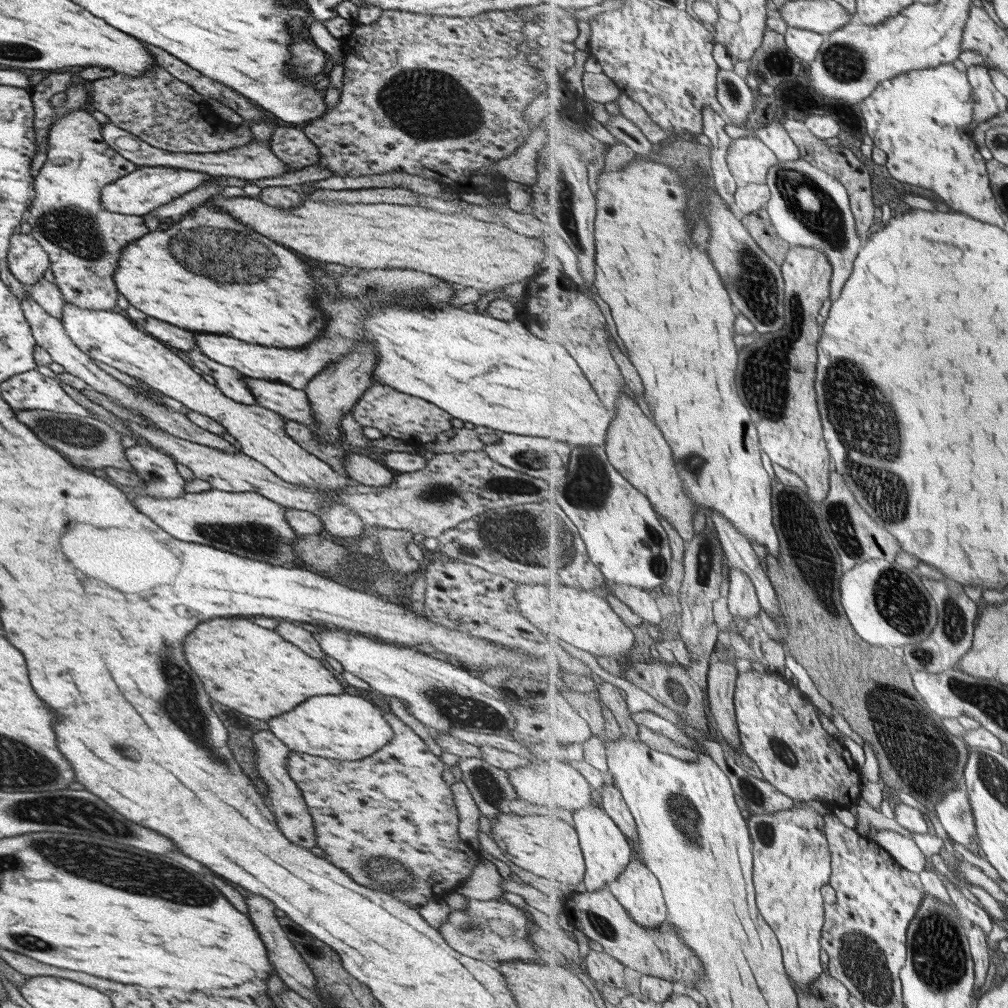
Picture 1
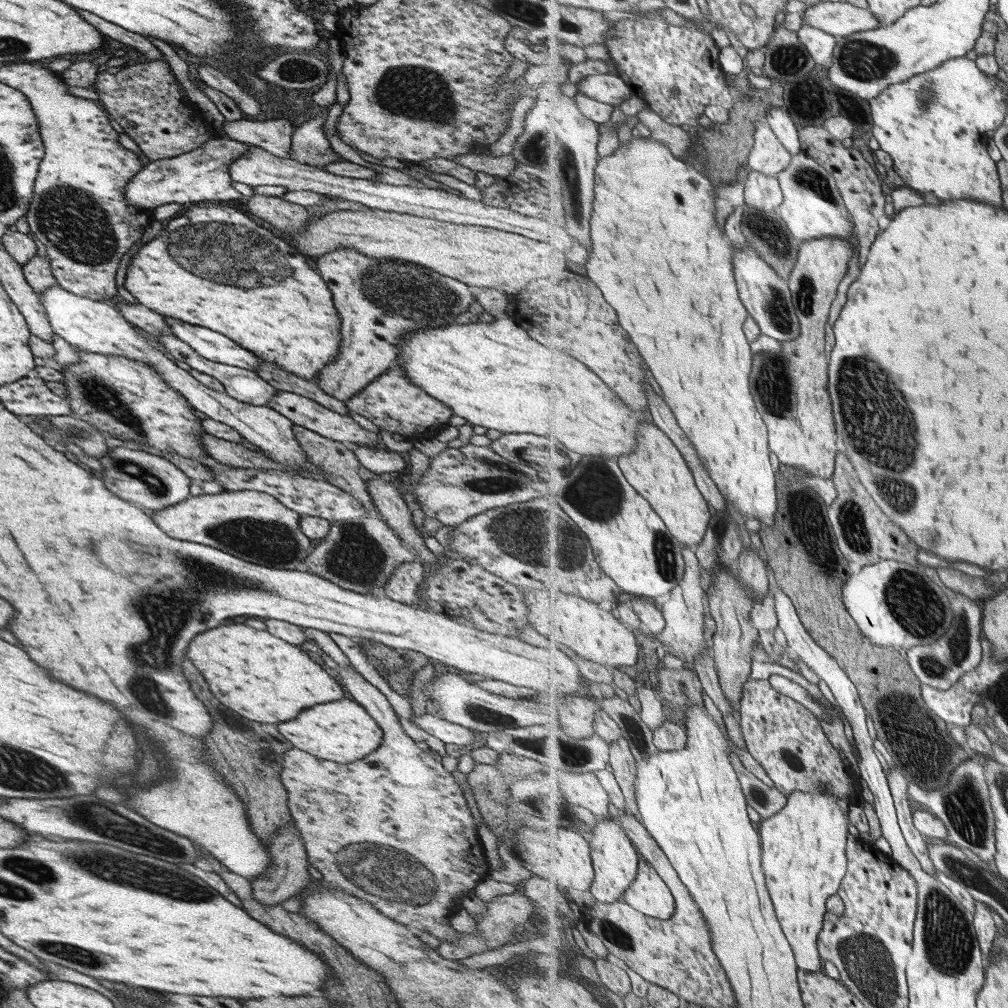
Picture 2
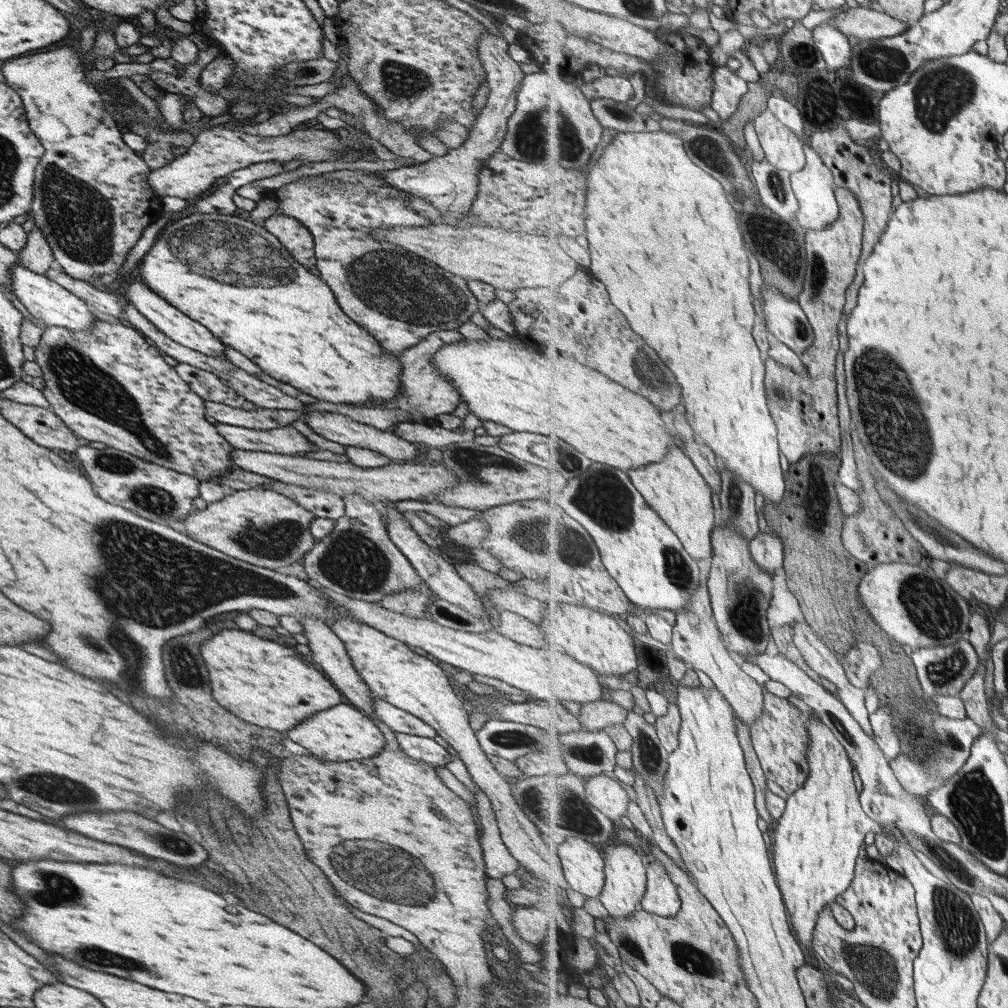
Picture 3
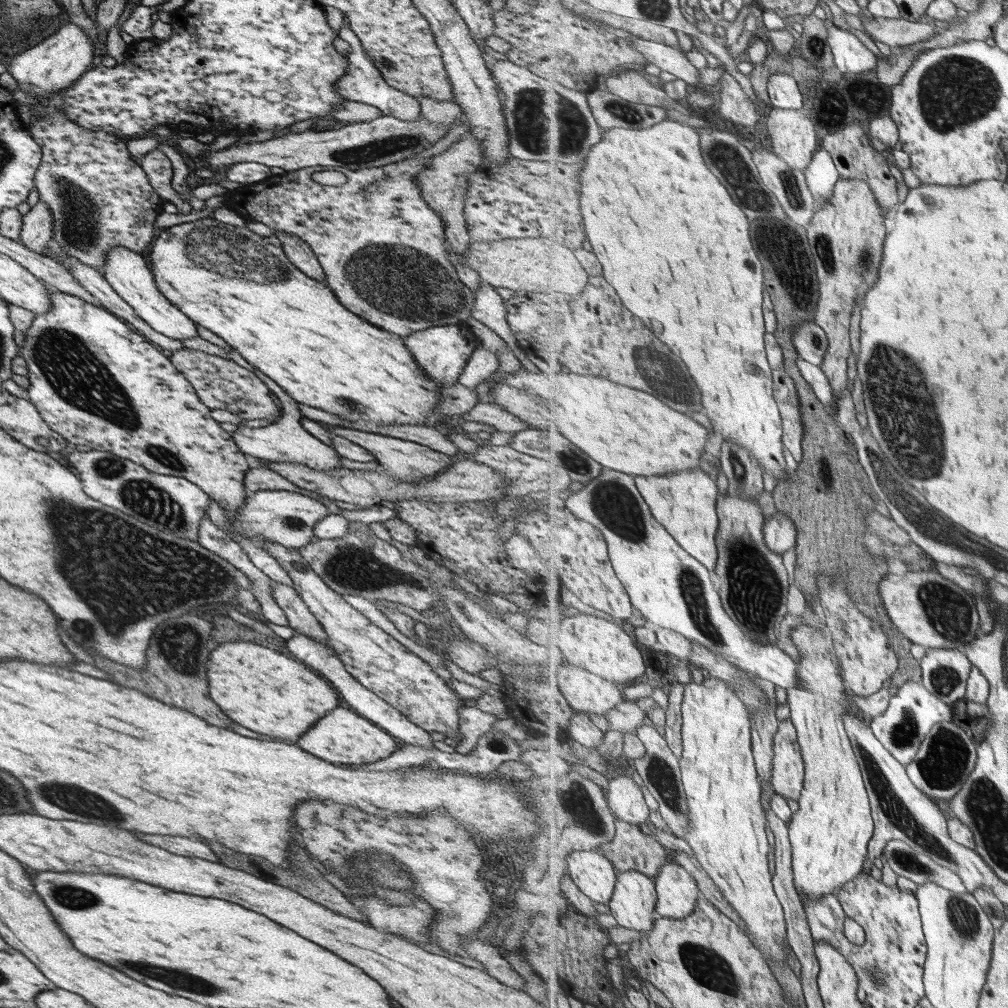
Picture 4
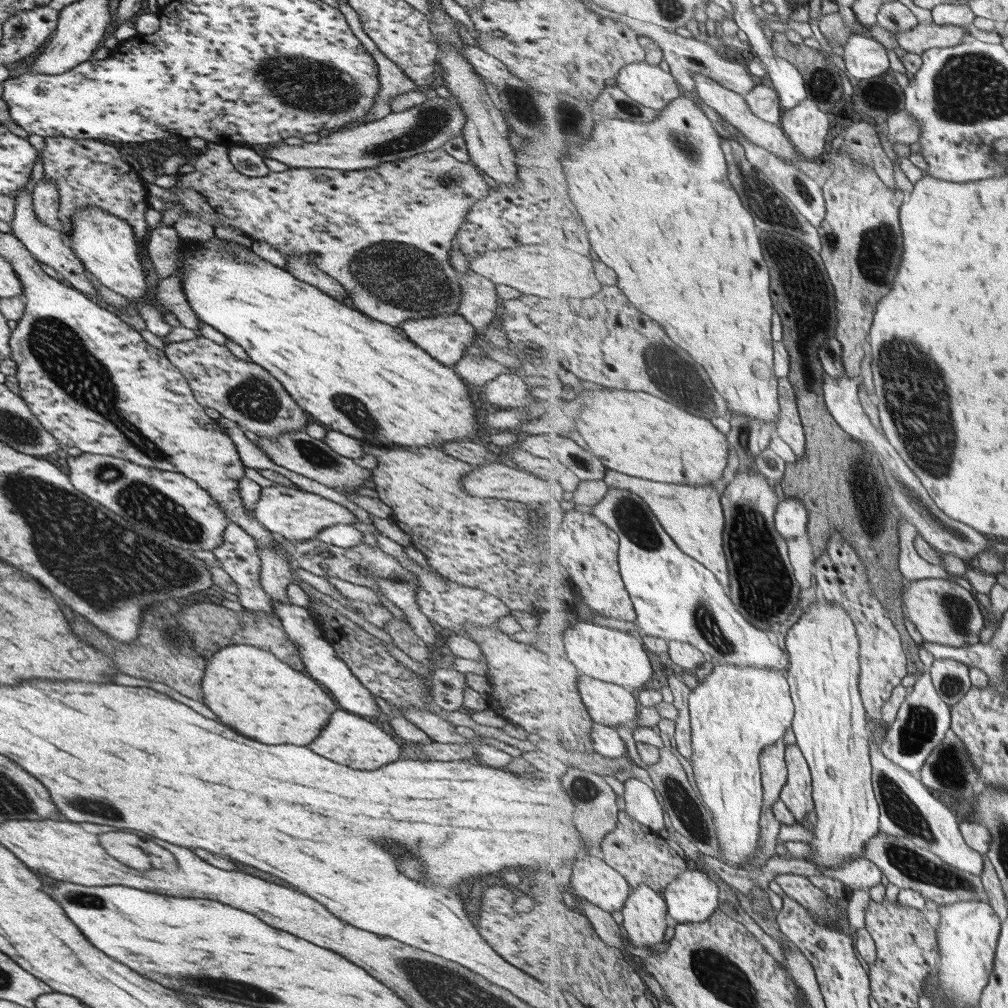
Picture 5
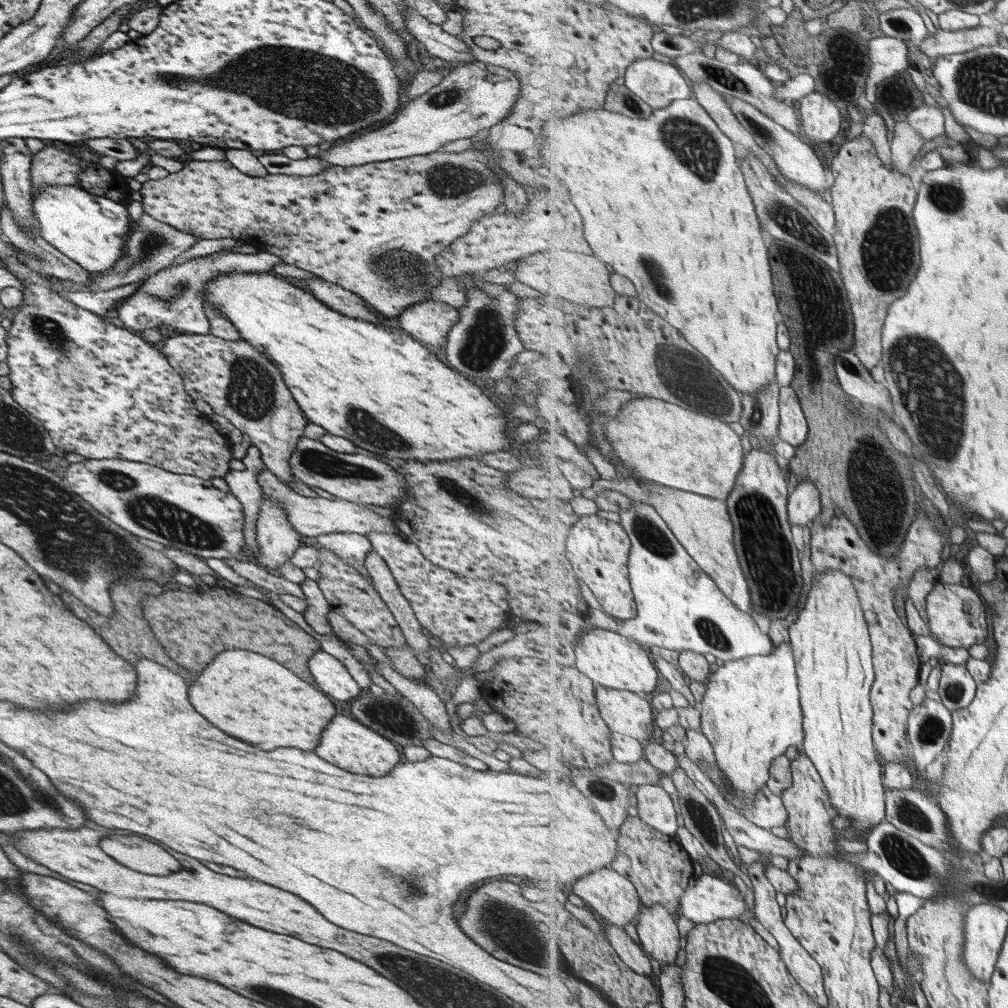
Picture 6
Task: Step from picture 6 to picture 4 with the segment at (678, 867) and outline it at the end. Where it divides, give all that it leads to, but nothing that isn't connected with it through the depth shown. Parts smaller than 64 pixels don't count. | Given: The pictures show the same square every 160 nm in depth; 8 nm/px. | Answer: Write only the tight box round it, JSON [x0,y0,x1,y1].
[599,818,672,879]

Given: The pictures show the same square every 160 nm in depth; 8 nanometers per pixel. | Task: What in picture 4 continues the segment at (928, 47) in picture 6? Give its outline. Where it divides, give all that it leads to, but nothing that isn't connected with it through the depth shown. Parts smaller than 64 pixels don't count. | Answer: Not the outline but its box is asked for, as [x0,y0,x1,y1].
[863,16,937,47]

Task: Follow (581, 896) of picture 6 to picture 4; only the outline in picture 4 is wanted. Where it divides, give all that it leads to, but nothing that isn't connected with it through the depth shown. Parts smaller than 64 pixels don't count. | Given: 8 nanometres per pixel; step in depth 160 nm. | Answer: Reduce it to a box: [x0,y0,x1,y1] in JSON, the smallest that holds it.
[568,850,618,904]

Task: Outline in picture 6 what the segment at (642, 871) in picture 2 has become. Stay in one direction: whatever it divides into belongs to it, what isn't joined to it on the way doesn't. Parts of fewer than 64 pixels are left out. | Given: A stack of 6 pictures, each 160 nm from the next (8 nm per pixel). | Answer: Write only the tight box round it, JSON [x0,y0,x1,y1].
[677,874,749,925]

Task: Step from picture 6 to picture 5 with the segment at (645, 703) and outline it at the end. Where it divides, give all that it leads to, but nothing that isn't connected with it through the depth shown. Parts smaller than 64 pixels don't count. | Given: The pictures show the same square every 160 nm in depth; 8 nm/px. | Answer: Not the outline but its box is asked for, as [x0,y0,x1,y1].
[579,674,640,727]

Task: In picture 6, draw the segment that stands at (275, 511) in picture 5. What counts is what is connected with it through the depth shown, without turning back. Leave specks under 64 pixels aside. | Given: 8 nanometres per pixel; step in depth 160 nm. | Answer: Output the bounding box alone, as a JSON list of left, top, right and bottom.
[256,468,398,542]

